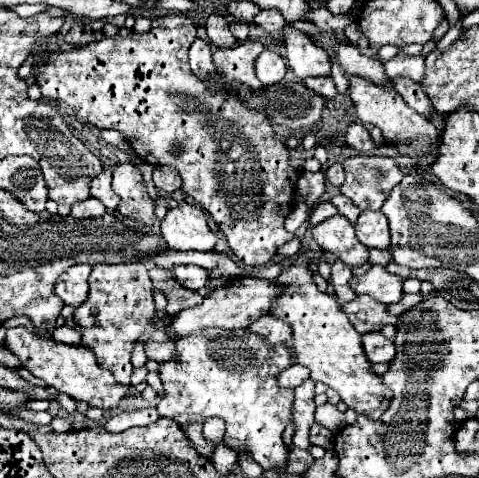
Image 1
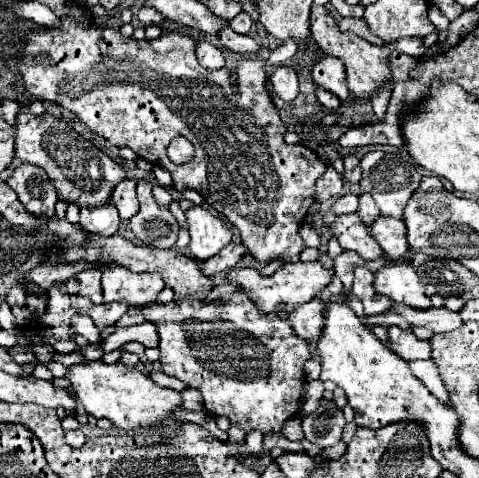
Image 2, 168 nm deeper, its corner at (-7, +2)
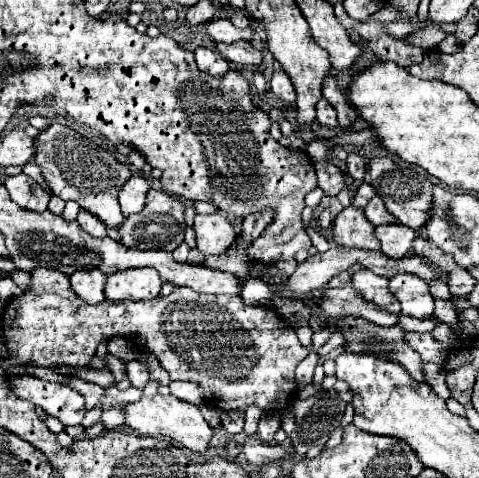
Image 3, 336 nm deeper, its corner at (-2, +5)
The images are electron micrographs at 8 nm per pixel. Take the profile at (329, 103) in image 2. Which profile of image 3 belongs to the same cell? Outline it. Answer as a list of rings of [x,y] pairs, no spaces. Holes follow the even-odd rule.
[[[322,98],[322,100],[318,102],[316,112],[318,112],[318,122],[320,122],[322,126],[326,126],[326,128],[336,128],[336,126],[338,126],[338,124],[336,124],[336,112],[334,112],[334,108],[328,104],[326,98]]]

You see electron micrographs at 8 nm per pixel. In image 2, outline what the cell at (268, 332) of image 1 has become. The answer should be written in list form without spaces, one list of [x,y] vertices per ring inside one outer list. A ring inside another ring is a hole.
[[[311,299],[309,303],[291,311],[287,321],[291,323],[295,335],[299,335],[309,343],[315,343],[323,329],[323,301]]]

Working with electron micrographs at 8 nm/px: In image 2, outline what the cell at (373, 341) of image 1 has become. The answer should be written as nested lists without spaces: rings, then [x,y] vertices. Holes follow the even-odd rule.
[[[389,327],[387,329],[387,347],[391,351],[395,351],[395,355],[399,355],[405,361],[417,361],[417,359],[429,359],[431,353],[431,345],[429,341],[421,341],[415,335],[411,335],[409,331],[403,331],[399,327]]]

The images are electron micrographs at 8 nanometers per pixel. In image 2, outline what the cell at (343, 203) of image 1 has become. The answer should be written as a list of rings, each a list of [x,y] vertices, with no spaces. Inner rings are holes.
[[[369,193],[359,195],[359,211],[357,211],[357,215],[365,225],[371,225],[375,221],[375,217],[379,215],[379,209],[375,207],[375,201],[373,201],[373,197]]]

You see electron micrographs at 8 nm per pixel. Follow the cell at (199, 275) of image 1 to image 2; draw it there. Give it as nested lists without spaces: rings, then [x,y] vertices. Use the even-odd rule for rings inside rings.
[[[229,243],[229,245],[223,247],[217,255],[209,257],[207,261],[201,261],[201,271],[203,271],[203,275],[207,275],[207,277],[221,275],[223,271],[231,269],[231,267],[241,259],[243,253],[245,253],[243,243]]]

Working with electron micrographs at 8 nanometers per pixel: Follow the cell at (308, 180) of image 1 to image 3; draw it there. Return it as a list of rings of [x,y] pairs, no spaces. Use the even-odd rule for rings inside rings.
[[[312,162],[316,176],[318,176],[318,186],[328,194],[328,196],[338,196],[344,188],[346,188],[346,180],[344,174],[328,162]]]

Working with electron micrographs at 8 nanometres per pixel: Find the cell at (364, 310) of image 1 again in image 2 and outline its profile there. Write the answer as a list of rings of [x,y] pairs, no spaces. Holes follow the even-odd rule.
[[[393,305],[389,311],[403,317],[411,327],[427,327],[433,333],[453,331],[453,329],[457,329],[461,325],[461,317],[457,313],[453,313],[453,311],[449,311],[449,309],[429,307],[427,311],[411,311],[411,307]]]

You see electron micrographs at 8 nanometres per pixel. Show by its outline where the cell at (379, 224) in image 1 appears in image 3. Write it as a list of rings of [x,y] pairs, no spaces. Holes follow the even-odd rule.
[[[382,224],[376,228],[376,238],[382,244],[382,252],[388,258],[404,258],[412,248],[416,232],[404,228],[402,224]]]

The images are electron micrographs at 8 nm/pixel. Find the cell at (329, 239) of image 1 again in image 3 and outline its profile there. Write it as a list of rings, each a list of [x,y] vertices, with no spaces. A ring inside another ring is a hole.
[[[348,206],[344,208],[332,226],[334,242],[344,248],[364,248],[364,250],[380,250],[378,238],[374,236],[374,226],[364,216],[362,208]]]

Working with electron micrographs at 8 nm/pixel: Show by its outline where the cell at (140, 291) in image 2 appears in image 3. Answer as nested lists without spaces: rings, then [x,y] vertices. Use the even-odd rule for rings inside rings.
[[[136,268],[136,270],[122,270],[108,276],[108,284],[104,294],[112,302],[122,300],[154,300],[160,294],[162,280],[154,268]]]

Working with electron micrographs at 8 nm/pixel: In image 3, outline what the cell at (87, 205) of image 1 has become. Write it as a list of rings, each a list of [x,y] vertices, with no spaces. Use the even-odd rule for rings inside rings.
[[[80,210],[80,214],[78,214],[76,220],[78,220],[80,228],[82,228],[84,232],[88,232],[90,236],[94,236],[94,238],[104,238],[104,236],[106,236],[106,228],[104,228],[104,224],[102,224],[96,216],[92,216],[90,212]]]

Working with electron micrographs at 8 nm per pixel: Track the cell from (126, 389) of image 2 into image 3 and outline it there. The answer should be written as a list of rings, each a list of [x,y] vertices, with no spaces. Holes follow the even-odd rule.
[[[156,394],[156,398],[142,398],[140,402],[134,402],[134,404],[128,404],[124,408],[124,416],[126,416],[126,424],[142,434],[142,436],[166,436],[170,438],[172,442],[192,450],[192,452],[198,452],[198,454],[204,454],[210,446],[210,440],[212,440],[212,428],[208,426],[208,422],[202,418],[200,414],[200,408],[194,406],[194,404],[188,404],[184,400],[178,400],[176,396],[168,394],[168,396],[162,396],[162,394]]]

